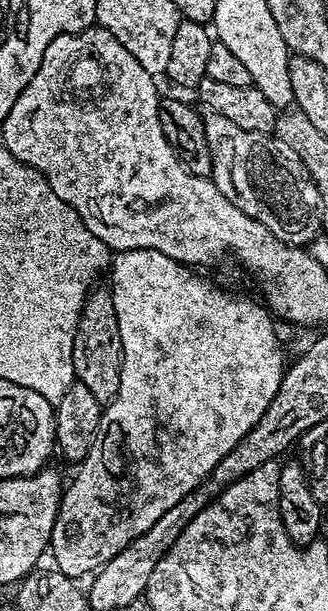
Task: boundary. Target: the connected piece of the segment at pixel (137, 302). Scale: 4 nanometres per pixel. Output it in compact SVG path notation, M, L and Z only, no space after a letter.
M135 248L134 250L118 250L112 255L111 265L107 271L107 278L110 278L113 292L113 303L115 312L119 316L119 340L123 340L123 368L121 369L121 379L119 380L119 392L101 411L101 427L95 436L95 444L91 444L91 452L76 467L77 475L73 478L73 483L64 487L61 504L57 507L55 516L55 528L51 532L51 555L53 554L52 565L59 572L63 572L68 578L81 580L81 577L92 575L107 564L131 540L143 536L163 512L171 512L183 496L187 496L192 490L198 489L212 475L215 464L231 452L259 424L263 412L267 412L267 404L275 400L275 392L279 392L279 384L283 380L287 369L285 354L281 351L281 342L277 339L277 330L273 327L275 318L268 309L257 306L253 302L248 302L245 298L240 298L237 294L228 294L221 286L216 286L213 282L208 282L203 275L197 274L196 269L190 268L183 262L171 260L171 256L163 256L163 252L155 252L151 248Z

